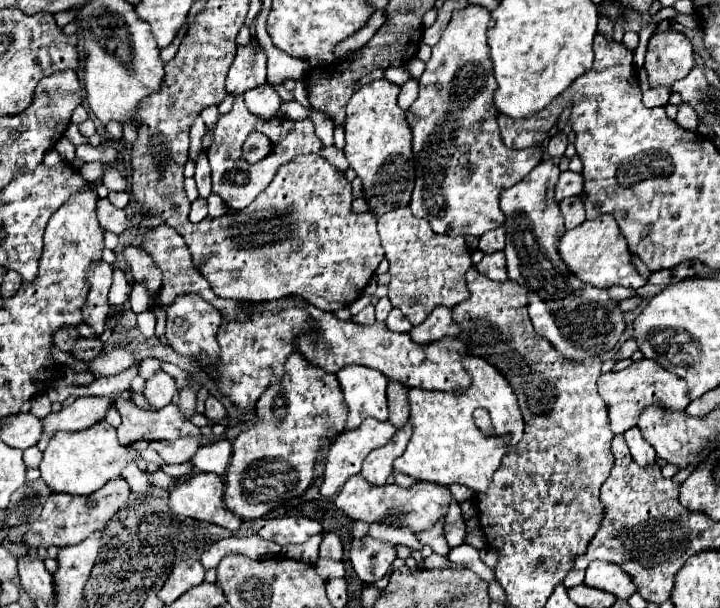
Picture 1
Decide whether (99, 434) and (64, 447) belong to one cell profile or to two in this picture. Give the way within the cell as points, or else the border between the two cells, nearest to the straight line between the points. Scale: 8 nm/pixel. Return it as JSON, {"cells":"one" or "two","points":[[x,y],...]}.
{"cells":"one","points":[[82,438]]}

